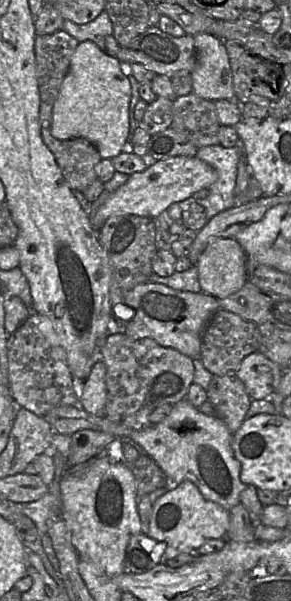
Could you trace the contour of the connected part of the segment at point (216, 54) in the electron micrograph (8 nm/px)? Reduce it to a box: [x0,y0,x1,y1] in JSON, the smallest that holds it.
[191,34,237,101]

